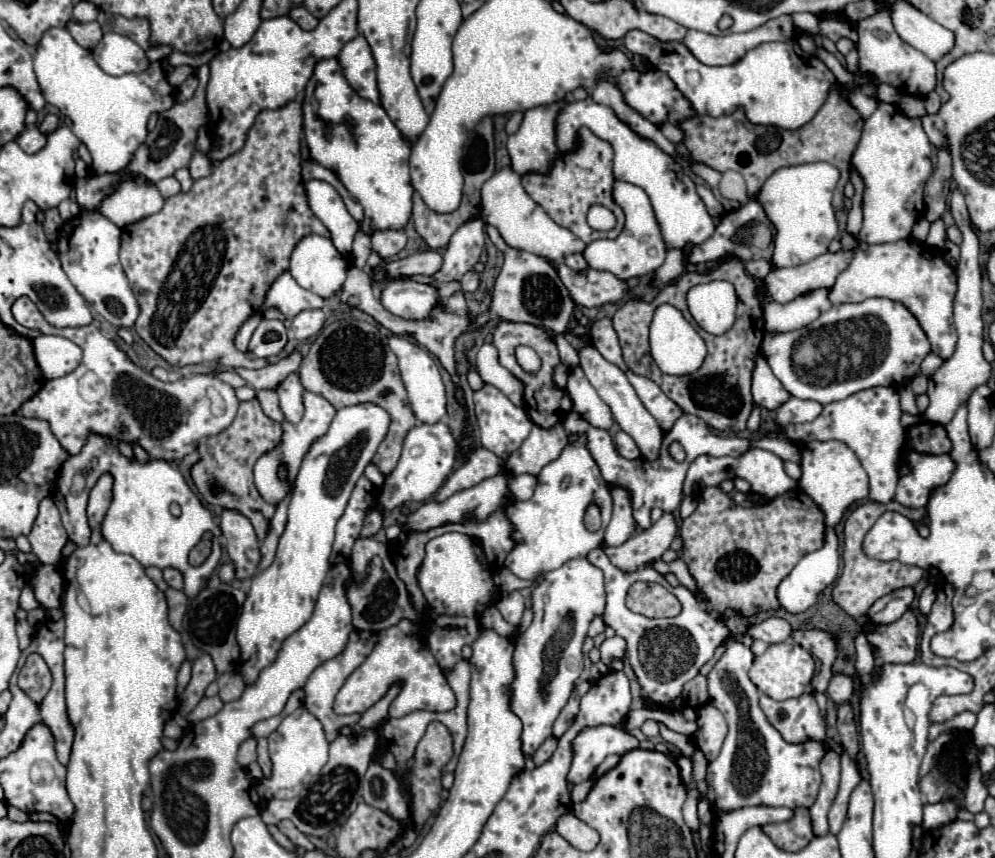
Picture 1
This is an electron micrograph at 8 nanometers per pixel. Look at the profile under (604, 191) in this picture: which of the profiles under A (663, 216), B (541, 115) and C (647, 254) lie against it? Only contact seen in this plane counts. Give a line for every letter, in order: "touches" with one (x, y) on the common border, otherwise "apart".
A: touches (600, 139)
B: touches (543, 173)
C: touches (623, 216)

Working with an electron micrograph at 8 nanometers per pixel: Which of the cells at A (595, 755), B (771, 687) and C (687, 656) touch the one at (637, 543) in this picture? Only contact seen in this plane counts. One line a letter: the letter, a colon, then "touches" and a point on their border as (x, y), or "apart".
A: apart
B: apart
C: touches (619, 567)

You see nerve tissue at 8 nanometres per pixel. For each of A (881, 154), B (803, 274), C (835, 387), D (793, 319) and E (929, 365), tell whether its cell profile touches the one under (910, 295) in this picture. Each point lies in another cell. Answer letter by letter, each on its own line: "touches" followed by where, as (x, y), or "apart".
A: touches (884, 242)
B: touches (844, 269)
C: touches (898, 303)
D: touches (828, 297)
E: touches (938, 355)

